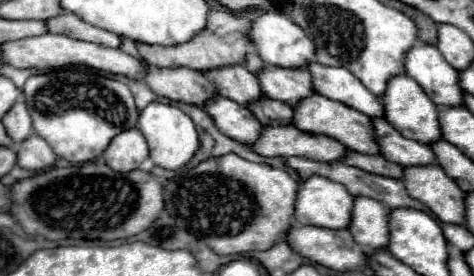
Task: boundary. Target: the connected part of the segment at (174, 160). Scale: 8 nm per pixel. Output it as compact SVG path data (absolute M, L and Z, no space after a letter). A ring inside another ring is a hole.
M150 102L144 110L140 110L138 130L144 134L144 138L148 142L152 162L156 166L160 166L160 168L166 168L166 170L178 170L178 168L182 168L194 156L194 152L200 146L194 122L186 114L182 114L182 110L178 110L172 104Z

